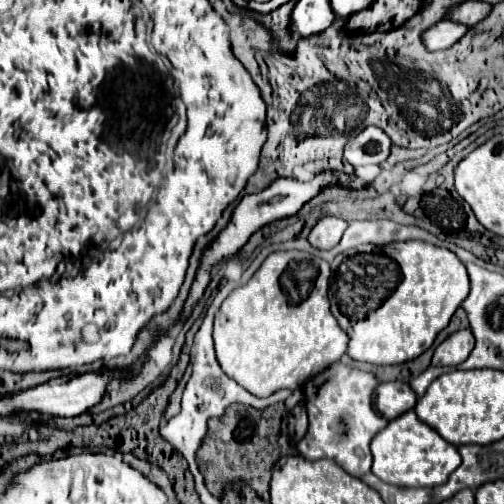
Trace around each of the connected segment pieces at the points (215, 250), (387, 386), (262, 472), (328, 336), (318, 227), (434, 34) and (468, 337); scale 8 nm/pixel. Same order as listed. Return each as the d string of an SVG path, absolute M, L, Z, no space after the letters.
M321 172L321 174L317 174L311 182L299 182L299 180L293 180L293 178L279 178L279 180L275 180L269 188L265 188L263 192L243 196L243 200L237 204L237 208L235 208L235 212L233 212L231 222L229 222L227 228L217 236L217 240L207 248L207 252L205 252L205 256L203 256L203 260L201 260L201 270L197 272L197 278L195 278L195 282L193 282L193 286L191 286L191 294L189 294L189 300L187 300L187 304L185 304L185 312L183 312L183 320L189 316L191 306L201 298L203 290L207 288L207 284L209 284L209 272L211 272L211 268L213 268L217 262L221 262L221 260L225 260L225 258L237 254L237 250L249 240L249 236L251 236L253 232L257 232L259 228L263 228L263 224L267 226L267 224L271 224L271 222L275 222L275 220L281 220L281 218L287 218L287 216L297 214L297 212L301 210L301 206L303 206L307 200L311 200L315 194L319 194L319 190L321 190L323 186L327 186L327 184L341 184L341 186L349 186L349 188L361 188L361 186L365 186L365 182L363 182L361 178L355 178L355 176L351 178L351 176L345 176L345 174Z
M381 382L377 386L377 410L387 416L387 420L393 420L395 416L401 416L403 412L409 412L417 404L417 394L407 382Z
M231 404L223 416L209 420L209 430L197 450L197 466L213 496L219 496L225 482L243 478L251 484L251 488L255 488L255 492L259 492L259 496L269 500L271 468L283 454L291 454L285 404L275 404L265 410Z
M279 250L265 258L247 286L235 288L215 312L213 340L221 368L239 386L255 396L269 396L279 388L297 390L309 378L329 368L347 352L349 336L341 330L329 310L329 262L301 250Z
M325 216L313 226L313 230L309 232L309 240L315 248L329 250L329 248L333 248L341 242L343 232L347 230L347 226L349 226L349 222L343 220L343 218Z
M441 20L421 34L421 42L429 52L443 50L443 48L449 48L451 44L455 44L455 40L459 40L459 36L463 36L465 30L467 30L467 26L463 26L463 24L455 24L451 20Z
M469 328L453 332L447 340L443 340L433 352L433 366L457 366L471 354L475 346L475 338Z

